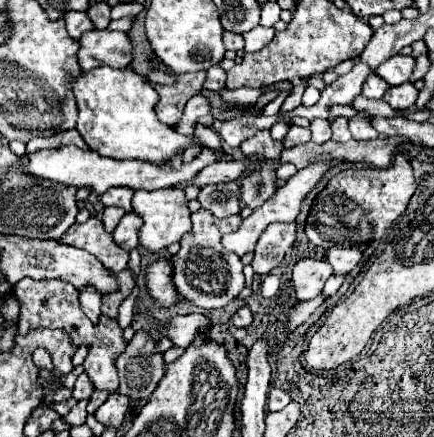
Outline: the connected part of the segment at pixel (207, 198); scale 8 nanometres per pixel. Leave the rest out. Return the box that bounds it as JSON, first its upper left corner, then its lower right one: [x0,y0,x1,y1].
[198,181,240,219]

